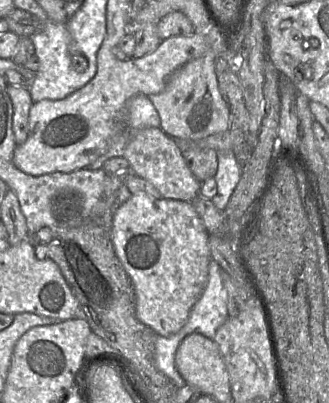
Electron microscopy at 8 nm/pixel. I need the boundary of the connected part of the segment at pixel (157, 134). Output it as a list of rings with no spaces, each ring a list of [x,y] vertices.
[[[161,127],[136,131],[129,140],[123,157],[128,160],[134,174],[150,182],[163,198],[192,202],[200,193],[201,182],[187,166],[179,142],[168,136]]]

